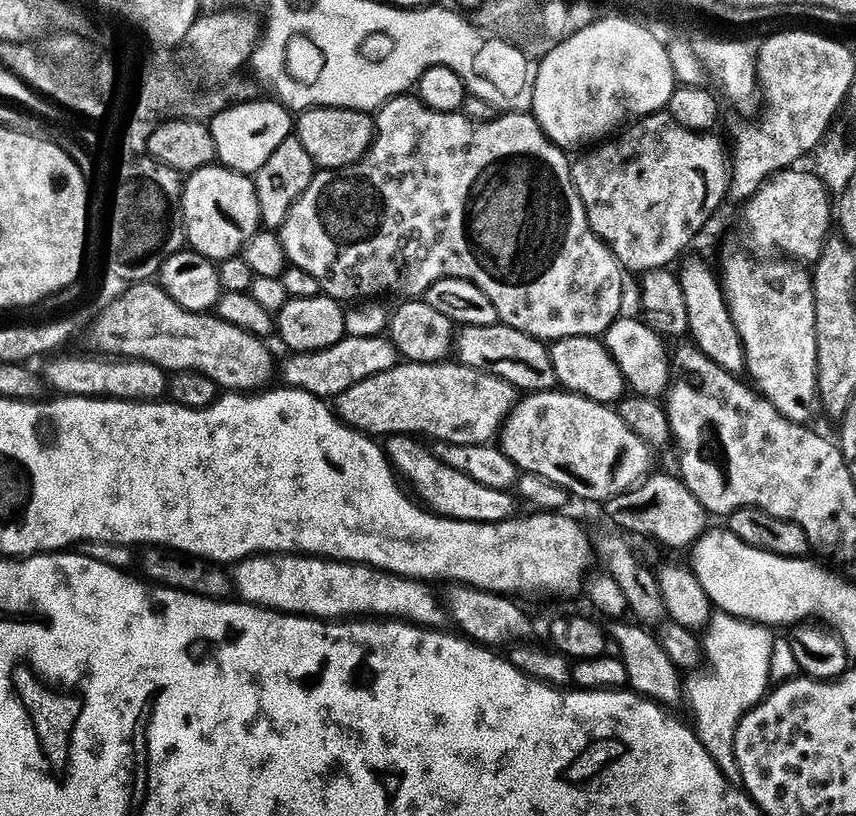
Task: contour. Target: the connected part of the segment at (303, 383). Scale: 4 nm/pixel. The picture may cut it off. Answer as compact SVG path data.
M348 336L334 347L306 354L291 353L282 362L280 372L289 387L301 388L314 393L320 399L330 400L346 390L380 373L389 372L399 365L400 358L395 346L384 336L352 337Z

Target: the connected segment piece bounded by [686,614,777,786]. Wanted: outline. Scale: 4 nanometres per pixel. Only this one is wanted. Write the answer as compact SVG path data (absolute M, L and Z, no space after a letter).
M727 614L713 615L712 623L703 636L702 656L706 662L708 659L708 669L687 677L686 702L696 714L694 724L700 741L716 759L717 766L728 777L728 781L740 786L743 785L744 776L736 760L736 730L744 714L752 711L757 701L765 695L764 687L770 684L772 648L777 637L773 629L763 624L739 620L737 616Z

